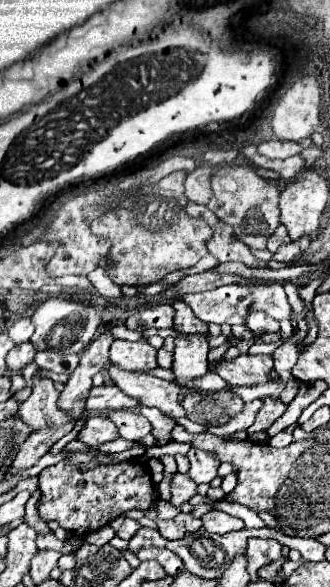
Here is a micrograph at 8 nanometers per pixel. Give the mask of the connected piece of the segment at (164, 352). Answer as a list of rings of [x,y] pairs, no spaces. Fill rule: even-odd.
[[[167,337],[163,347],[157,351],[157,363],[163,369],[171,367],[171,355],[173,355],[173,337]]]

